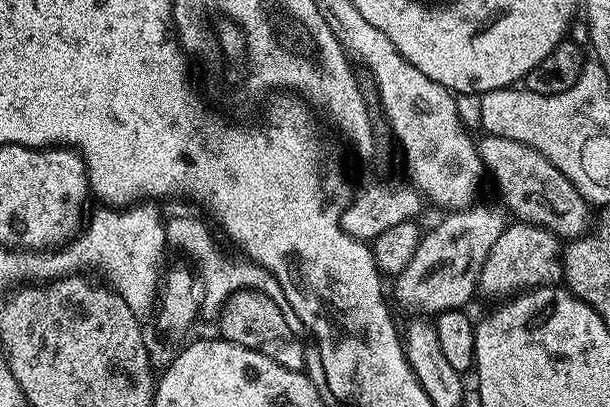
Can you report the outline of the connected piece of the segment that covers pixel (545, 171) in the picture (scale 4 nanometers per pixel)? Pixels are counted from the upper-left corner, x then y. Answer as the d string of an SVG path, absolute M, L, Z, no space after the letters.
M483 134L481 138L482 140L477 140L476 146L483 168L488 172L489 178L490 175L494 178L494 183L506 202L505 210L511 216L514 214L513 218L517 222L542 227L562 241L576 239L586 233L592 219L591 208L586 199L580 197L576 185L572 185L572 181L568 181L568 177L564 177L564 173L560 173L560 169L556 169L556 165L552 165L548 157L508 137Z

